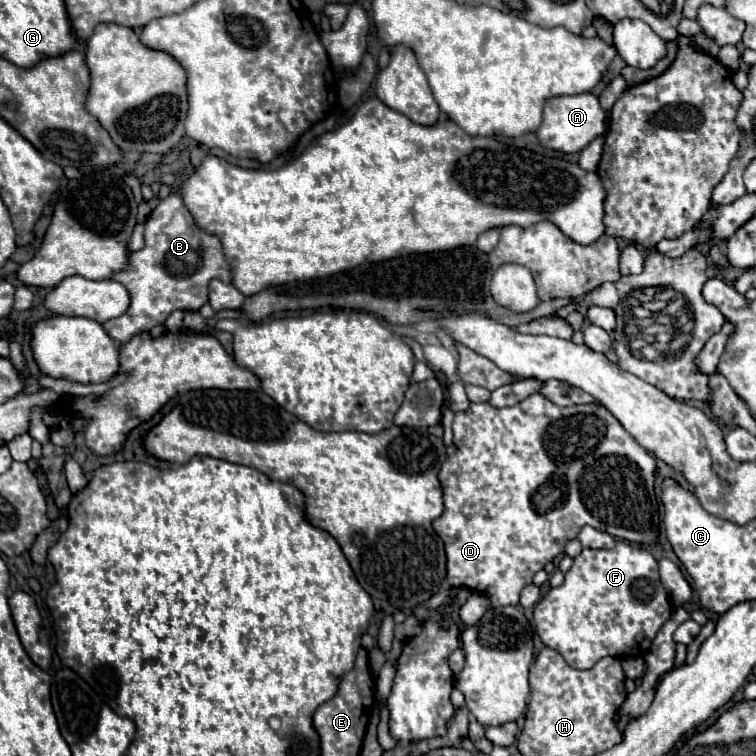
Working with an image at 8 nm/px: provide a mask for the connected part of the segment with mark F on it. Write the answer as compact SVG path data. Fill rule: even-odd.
M618 540L612 550L584 548L572 568L566 572L562 586L552 588L534 608L534 624L544 646L562 654L562 658L578 670L592 668L604 656L646 656L660 626L670 618L672 606L658 576L656 558L640 544Z

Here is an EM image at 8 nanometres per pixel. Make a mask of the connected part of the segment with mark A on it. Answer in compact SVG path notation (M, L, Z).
M586 92L586 94L576 94L576 96L556 96L544 104L544 118L542 118L540 128L536 130L536 138L548 150L574 154L574 152L584 150L596 136L604 134L606 130L604 120L606 120L606 112L602 110L594 94Z

